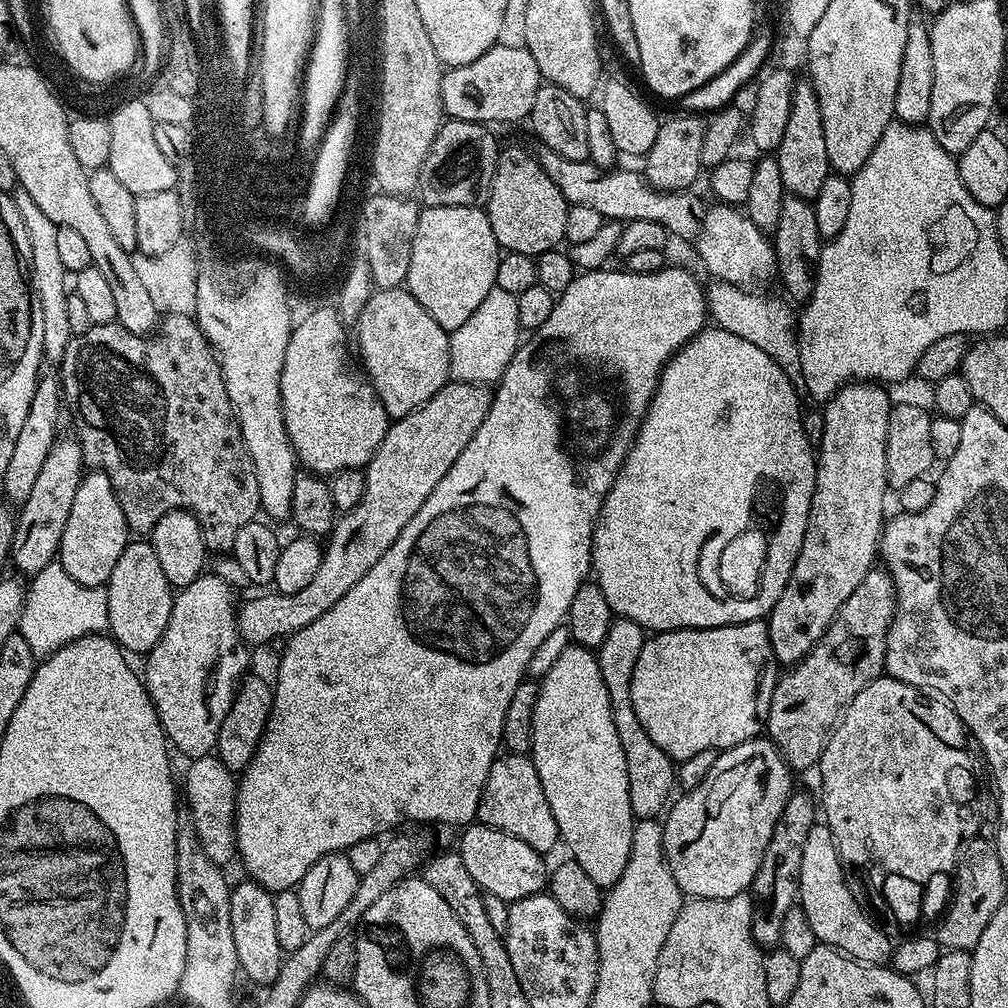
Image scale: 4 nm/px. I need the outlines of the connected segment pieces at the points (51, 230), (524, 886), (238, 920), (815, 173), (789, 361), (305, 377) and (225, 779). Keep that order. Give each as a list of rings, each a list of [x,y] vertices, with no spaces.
[[[23,190],[15,193],[16,209],[22,214],[22,222],[26,226],[26,234],[30,238],[30,271],[32,274],[32,287],[38,302],[42,302],[42,346],[44,356],[60,362],[66,354],[66,346],[72,341],[70,330],[70,313],[66,311],[70,295],[70,276],[62,266],[58,254],[58,226],[42,214],[38,202],[30,198]]]
[[[473,822],[463,829],[458,851],[470,878],[479,886],[480,891],[497,896],[509,902],[521,900],[545,891],[548,882],[549,865],[544,865],[545,857],[534,846],[526,846],[522,838],[514,838],[497,828]]]
[[[244,878],[241,884],[233,883],[230,894],[230,930],[234,934],[234,954],[238,954],[239,971],[256,984],[269,986],[278,978],[286,953],[278,942],[274,895],[257,880]]]
[[[797,83],[793,87],[790,122],[786,122],[786,134],[782,134],[782,142],[774,155],[778,171],[782,174],[785,193],[811,201],[818,190],[822,190],[822,182],[826,182],[830,169],[824,149],[824,135],[820,129],[820,110],[816,107],[816,95],[812,93],[811,83],[803,83]]]
[[[716,286],[706,292],[706,312],[712,316],[719,327],[730,334],[738,334],[738,338],[746,338],[746,342],[758,346],[765,354],[770,354],[774,362],[791,378],[800,376],[800,337],[794,327],[794,312],[783,299],[775,300],[772,296],[763,296],[763,291],[749,290],[735,286]]]
[[[335,307],[332,308],[316,308],[301,324],[299,321],[293,327],[280,375],[280,397],[292,449],[296,452],[297,461],[313,474],[331,474],[344,468],[364,468],[372,461],[372,455],[378,450],[390,423],[387,410],[376,397],[376,387],[359,371],[352,372],[352,356],[344,345],[345,321],[341,313]]]
[[[209,754],[200,756],[187,765],[184,772],[182,796],[194,818],[194,830],[200,839],[200,845],[215,864],[227,865],[227,860],[237,855],[236,851],[236,789],[237,777],[220,761],[219,756]]]

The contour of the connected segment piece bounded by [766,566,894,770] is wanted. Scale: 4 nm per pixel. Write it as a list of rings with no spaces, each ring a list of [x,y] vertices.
[[[883,567],[872,571],[858,582],[854,592],[842,602],[824,636],[798,664],[777,679],[766,721],[766,736],[784,756],[789,768],[815,769],[832,729],[840,723],[844,709],[872,680],[884,672],[886,637],[894,611],[894,585]]]

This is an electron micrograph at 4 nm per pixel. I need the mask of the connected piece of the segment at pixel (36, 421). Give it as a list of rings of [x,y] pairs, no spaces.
[[[52,366],[40,369],[40,379],[36,382],[34,398],[30,398],[30,411],[26,414],[26,422],[22,422],[18,439],[14,441],[14,454],[10,454],[10,462],[6,466],[6,478],[2,481],[2,488],[9,496],[7,499],[16,506],[20,506],[26,498],[30,498],[34,478],[38,478],[46,462],[46,454],[50,454],[53,444],[58,439],[56,422],[60,416],[60,404],[62,408],[62,376],[57,369],[55,372],[48,367]]]

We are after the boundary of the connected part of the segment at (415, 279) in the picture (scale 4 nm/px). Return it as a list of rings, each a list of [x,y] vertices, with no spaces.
[[[425,207],[418,218],[418,230],[410,250],[406,287],[422,310],[451,334],[470,319],[482,298],[496,287],[501,255],[500,243],[494,238],[494,230],[483,207]]]

